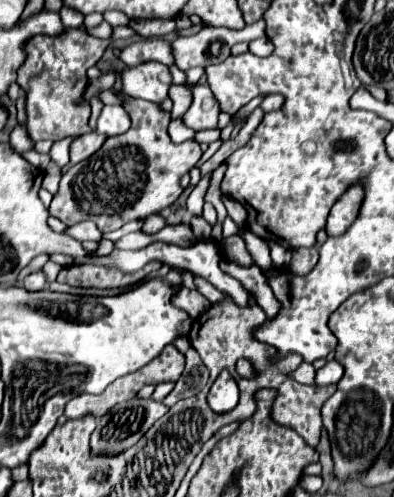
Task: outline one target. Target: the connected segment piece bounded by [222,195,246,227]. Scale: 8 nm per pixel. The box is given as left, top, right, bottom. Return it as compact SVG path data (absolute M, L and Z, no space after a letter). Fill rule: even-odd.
M222 195L222 203L224 203L228 215L230 215L240 227L244 227L244 223L246 223L246 209L244 209L238 201L234 201L232 197L226 197L226 195Z

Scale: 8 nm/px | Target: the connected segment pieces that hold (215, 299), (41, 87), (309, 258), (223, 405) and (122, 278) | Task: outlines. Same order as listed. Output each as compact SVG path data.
M194 277L194 281L196 281L196 285L200 287L200 293L214 305L214 303L222 303L222 299L224 299L224 293L222 291L218 291L214 285L210 285L206 279L202 279L202 277Z
M66 29L60 37L38 35L26 43L26 61L18 69L16 83L26 93L26 131L32 141L60 141L64 137L78 137L90 133L90 105L84 99L88 87L86 69L96 65L104 55L110 39L90 37L82 29Z
M319 231L316 245L307 250L304 250L304 248L294 249L289 264L289 271L299 276L307 275L318 262L319 248L324 243L324 239L326 239L324 231Z
M227 370L216 377L208 393L208 405L214 413L228 413L238 405L238 385Z
M148 263L138 273L122 273L120 269L106 269L102 265L70 265L64 267L58 273L60 283L68 283L72 287L102 287L102 289L114 289L114 287L130 287L138 281L142 281L146 275L156 271L160 265Z

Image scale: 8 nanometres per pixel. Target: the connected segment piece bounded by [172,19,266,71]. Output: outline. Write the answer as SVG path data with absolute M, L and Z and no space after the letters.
M258 19L252 25L246 25L240 31L232 31L226 27L208 27L190 37L178 37L172 41L174 65L180 71L188 71L192 67L206 67L214 61L224 61L230 55L232 45L240 41L254 41L264 35L264 19Z

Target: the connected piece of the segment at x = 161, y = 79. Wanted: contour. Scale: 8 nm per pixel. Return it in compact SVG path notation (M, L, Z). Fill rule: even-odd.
M142 63L128 67L122 73L122 85L122 91L126 95L160 105L168 97L172 75L170 69L162 63Z

